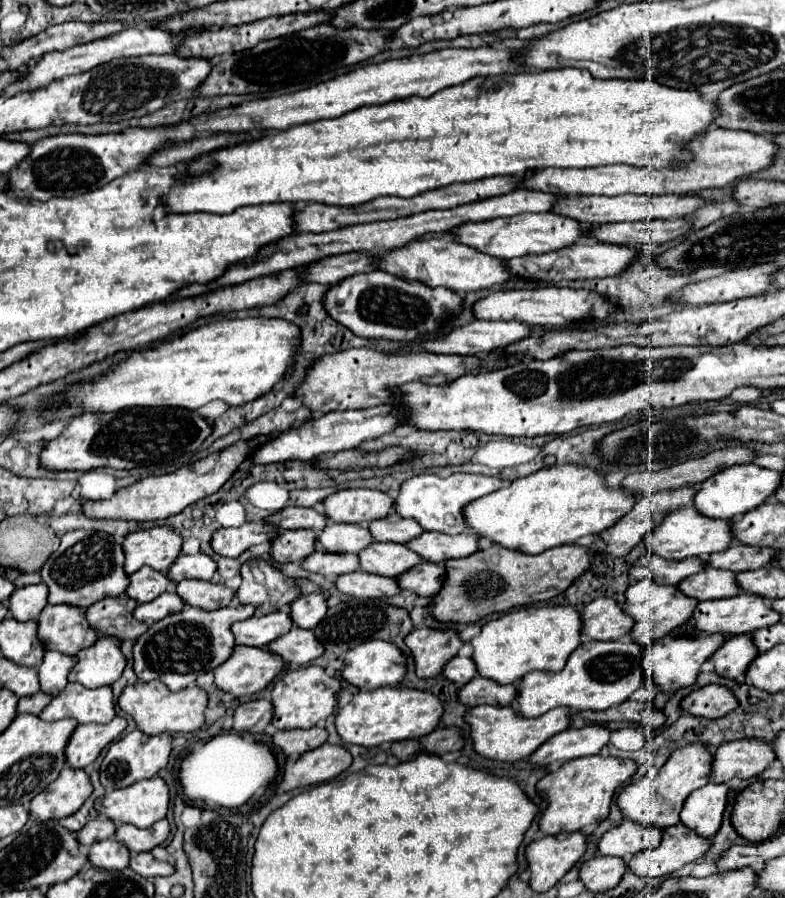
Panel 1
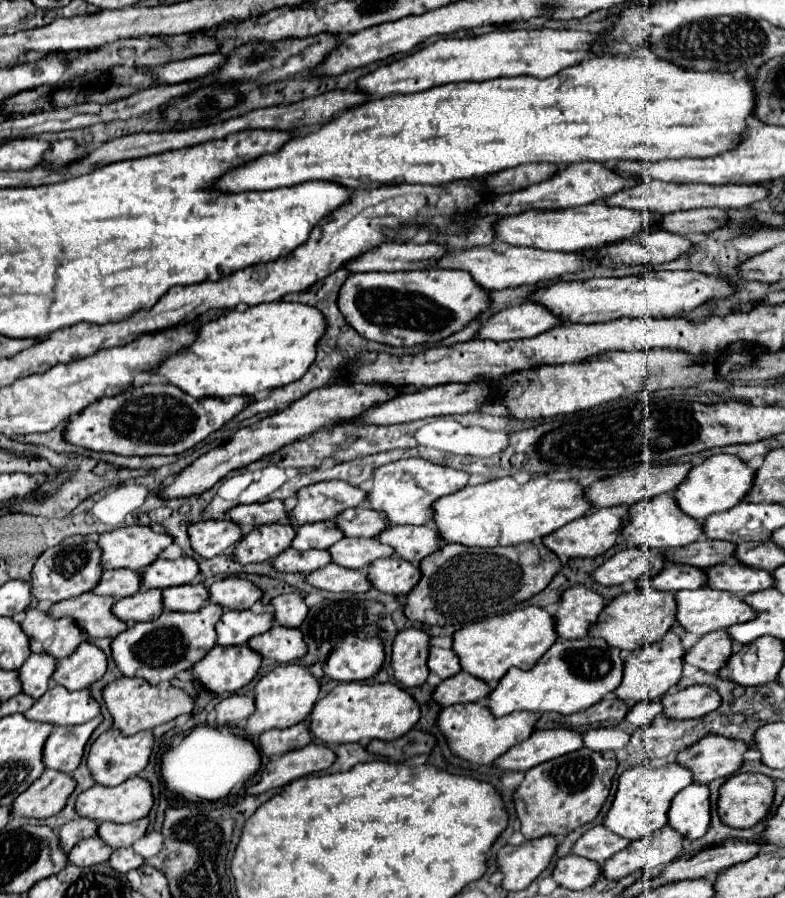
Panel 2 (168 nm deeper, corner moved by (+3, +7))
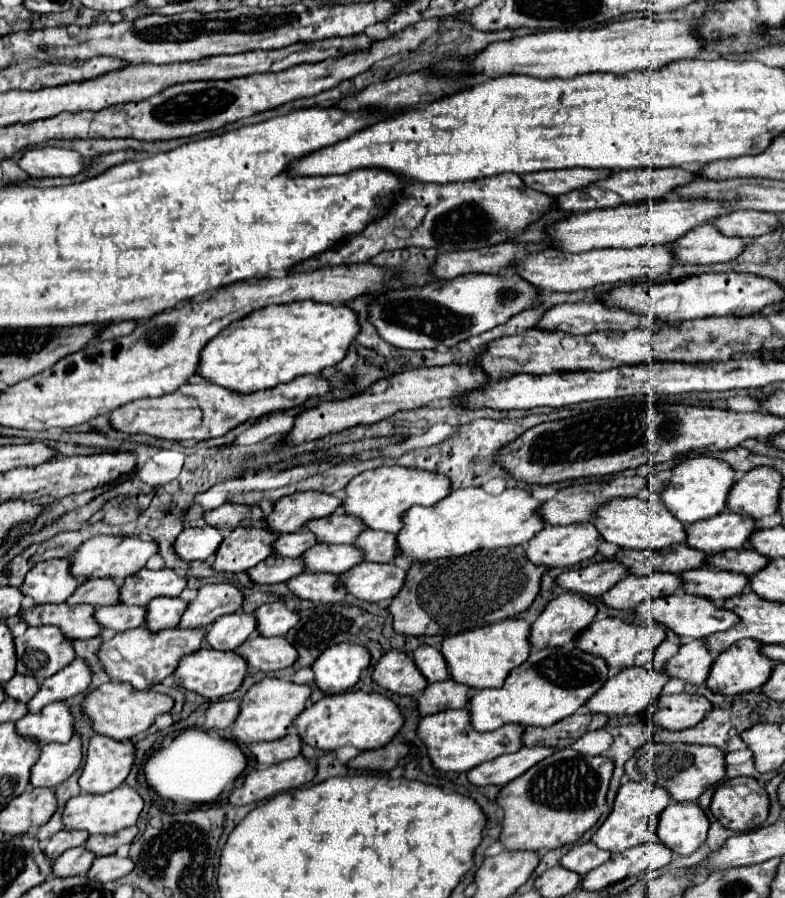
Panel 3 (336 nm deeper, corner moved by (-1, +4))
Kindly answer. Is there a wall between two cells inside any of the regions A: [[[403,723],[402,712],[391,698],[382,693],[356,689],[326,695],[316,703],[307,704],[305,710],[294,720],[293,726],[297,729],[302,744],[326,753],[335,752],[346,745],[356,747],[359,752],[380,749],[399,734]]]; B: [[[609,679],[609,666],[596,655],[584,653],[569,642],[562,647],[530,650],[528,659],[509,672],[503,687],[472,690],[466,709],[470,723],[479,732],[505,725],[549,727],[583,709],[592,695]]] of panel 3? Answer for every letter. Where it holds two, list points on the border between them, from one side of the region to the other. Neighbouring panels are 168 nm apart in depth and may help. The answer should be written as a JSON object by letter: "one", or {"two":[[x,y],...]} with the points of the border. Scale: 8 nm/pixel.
{"A":"one","B":"one"}

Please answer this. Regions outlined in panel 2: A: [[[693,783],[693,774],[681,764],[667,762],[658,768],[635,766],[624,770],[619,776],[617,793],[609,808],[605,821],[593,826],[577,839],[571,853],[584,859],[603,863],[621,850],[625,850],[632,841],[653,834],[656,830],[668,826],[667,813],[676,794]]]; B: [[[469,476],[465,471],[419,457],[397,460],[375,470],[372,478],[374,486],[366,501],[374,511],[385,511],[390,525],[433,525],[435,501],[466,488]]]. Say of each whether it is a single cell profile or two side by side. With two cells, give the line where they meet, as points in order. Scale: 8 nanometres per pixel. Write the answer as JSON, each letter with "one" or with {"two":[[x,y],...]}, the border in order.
{"A":{"two":[[603,823],[609,830],[632,840]]},"B":"one"}

